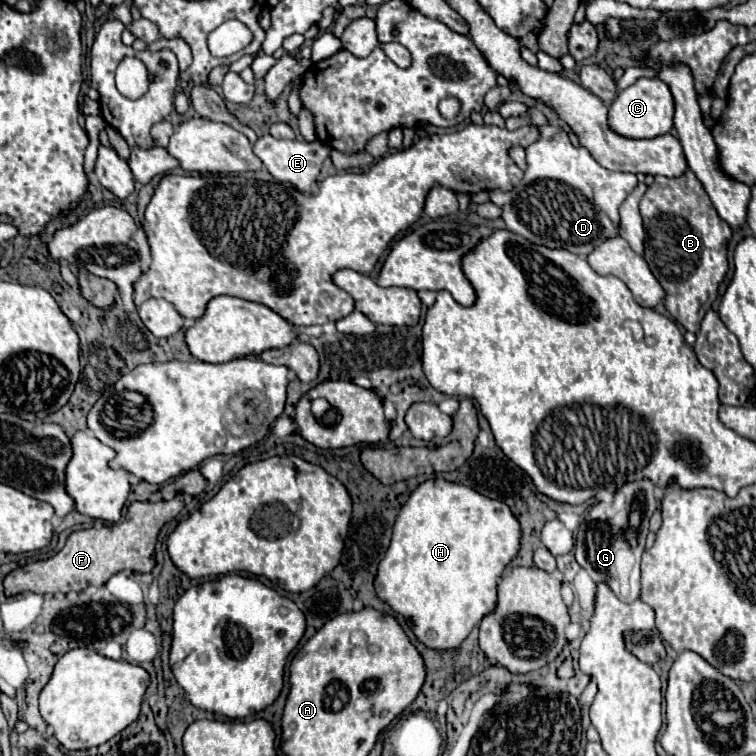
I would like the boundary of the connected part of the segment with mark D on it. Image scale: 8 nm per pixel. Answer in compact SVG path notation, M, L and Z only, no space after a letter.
M542 126L540 128L542 138L526 148L526 174L522 182L510 190L500 192L492 190L490 200L502 208L502 218L506 222L506 228L518 236L524 236L532 244L540 244L546 248L564 248L578 256L588 256L596 246L600 246L604 240L618 234L618 208L626 200L626 196L636 188L638 178L628 172L612 172L600 166L592 154L582 146L572 146L568 140L568 134L558 126Z

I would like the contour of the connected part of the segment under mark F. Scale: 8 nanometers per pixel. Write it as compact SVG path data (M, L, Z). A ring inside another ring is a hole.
M174 496L164 502L132 502L126 510L126 518L118 524L102 524L88 530L72 532L66 546L52 558L26 564L22 568L12 570L4 578L4 594L16 596L20 592L34 594L58 594L58 592L82 592L88 586L102 586L110 576L122 570L132 572L152 572L154 560L154 544L160 528L176 518L176 514L184 508L182 496ZM132 518L132 520L128 520Z

